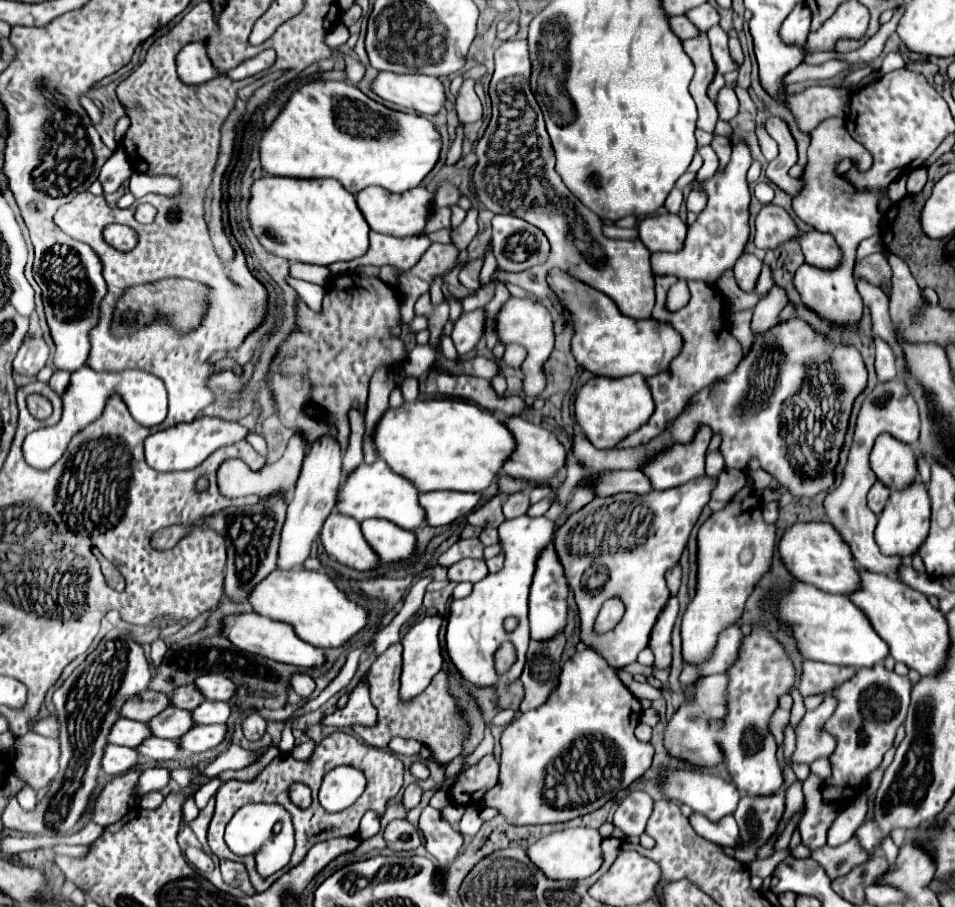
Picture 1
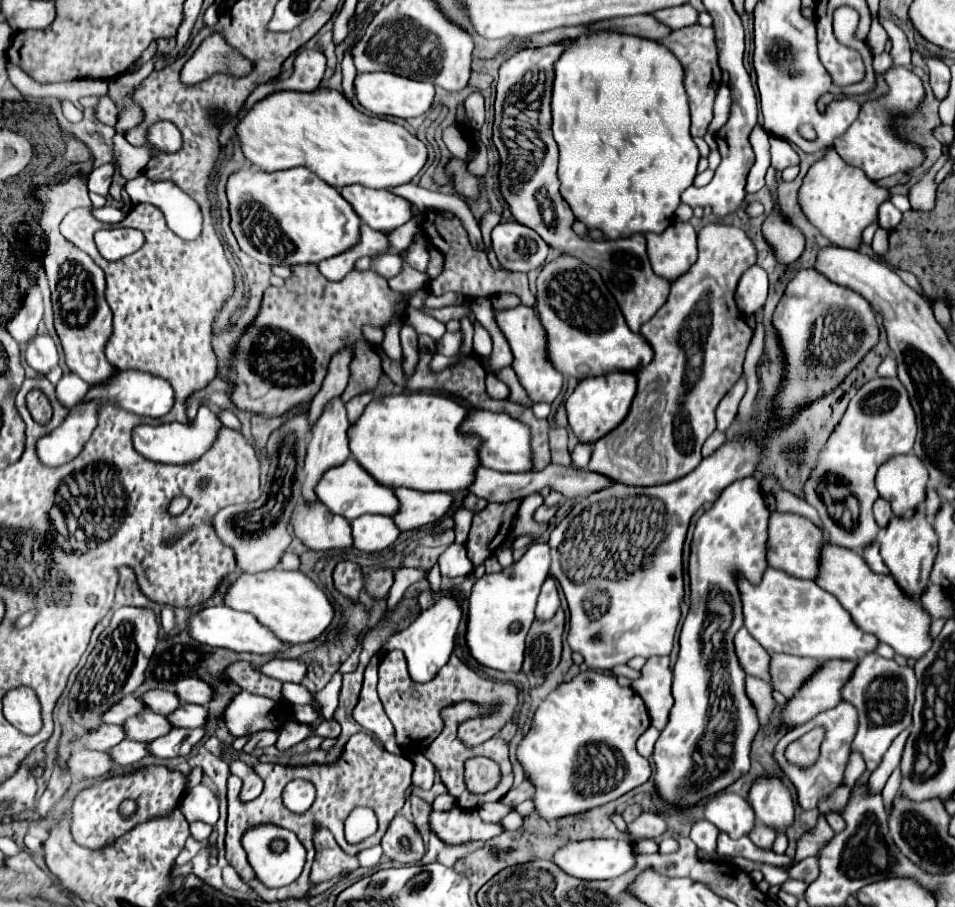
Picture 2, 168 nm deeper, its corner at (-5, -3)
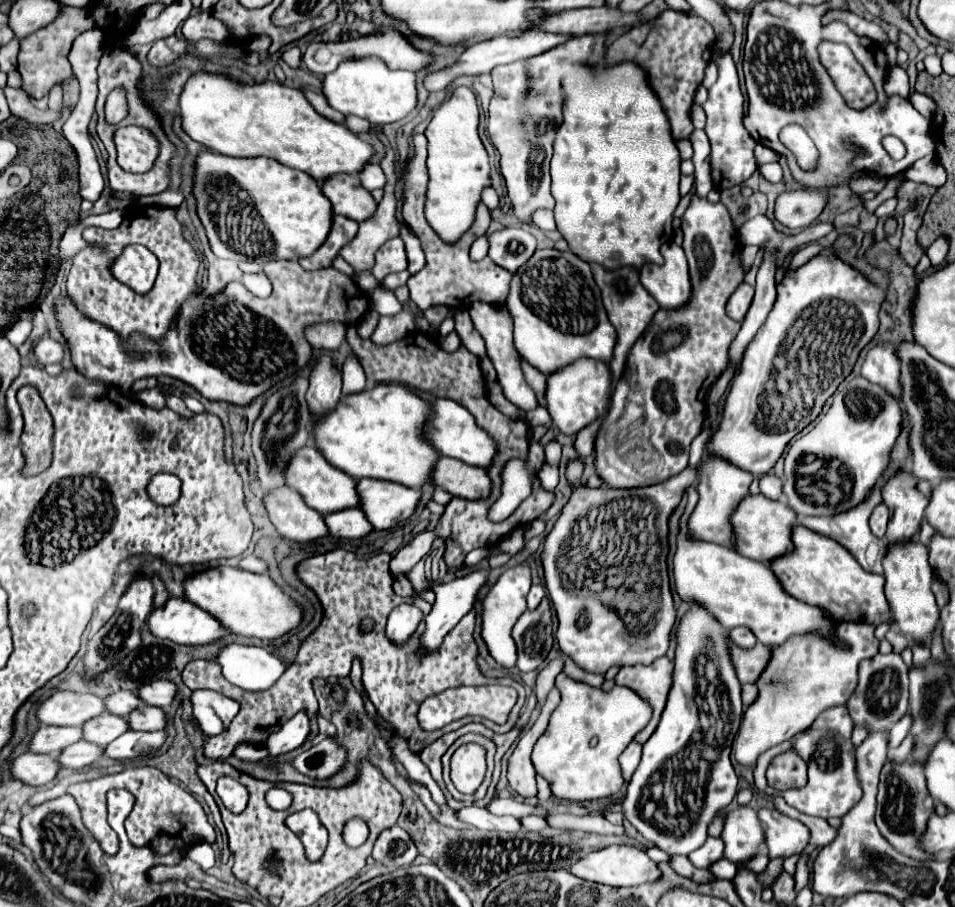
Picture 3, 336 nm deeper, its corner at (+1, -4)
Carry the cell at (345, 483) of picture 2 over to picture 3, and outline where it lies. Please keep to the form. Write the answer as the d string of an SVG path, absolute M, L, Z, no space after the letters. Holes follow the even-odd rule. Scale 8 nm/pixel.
M313 444L303 446L299 452L295 452L285 468L285 484L293 490L297 490L305 504L311 506L313 510L327 514L327 512L339 512L343 508L353 508L359 506L359 498L357 498L357 482L347 476L345 472L333 468L331 464L327 464L327 460L317 452L317 448Z

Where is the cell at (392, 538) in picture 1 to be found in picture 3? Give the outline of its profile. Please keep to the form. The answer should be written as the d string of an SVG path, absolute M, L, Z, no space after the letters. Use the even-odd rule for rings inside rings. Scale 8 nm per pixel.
M345 508L339 512L325 514L323 520L329 534L335 538L361 538L373 530L359 508Z

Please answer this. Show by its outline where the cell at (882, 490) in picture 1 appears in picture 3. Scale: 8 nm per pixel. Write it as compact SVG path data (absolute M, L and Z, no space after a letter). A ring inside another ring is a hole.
M879 504L879 508L875 508L875 512L871 514L871 530L877 538L883 538L885 536L885 530L887 530L887 520L889 520L889 510L885 504Z

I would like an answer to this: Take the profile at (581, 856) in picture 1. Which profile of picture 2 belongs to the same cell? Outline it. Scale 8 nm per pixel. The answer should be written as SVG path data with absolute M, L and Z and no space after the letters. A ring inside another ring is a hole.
M585 839L571 841L559 847L553 855L553 863L571 877L577 879L613 879L635 865L633 847L625 839Z

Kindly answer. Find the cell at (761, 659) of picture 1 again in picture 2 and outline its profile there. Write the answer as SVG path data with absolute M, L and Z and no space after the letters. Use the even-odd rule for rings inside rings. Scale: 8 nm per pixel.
M757 777L749 789L749 803L755 817L777 831L793 821L793 799L781 777Z

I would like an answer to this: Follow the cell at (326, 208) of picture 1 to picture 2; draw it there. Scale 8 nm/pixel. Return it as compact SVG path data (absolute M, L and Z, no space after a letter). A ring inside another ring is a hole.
M305 167L281 173L241 169L227 183L231 229L239 247L267 265L321 263L353 249L361 239L361 219L343 195Z

